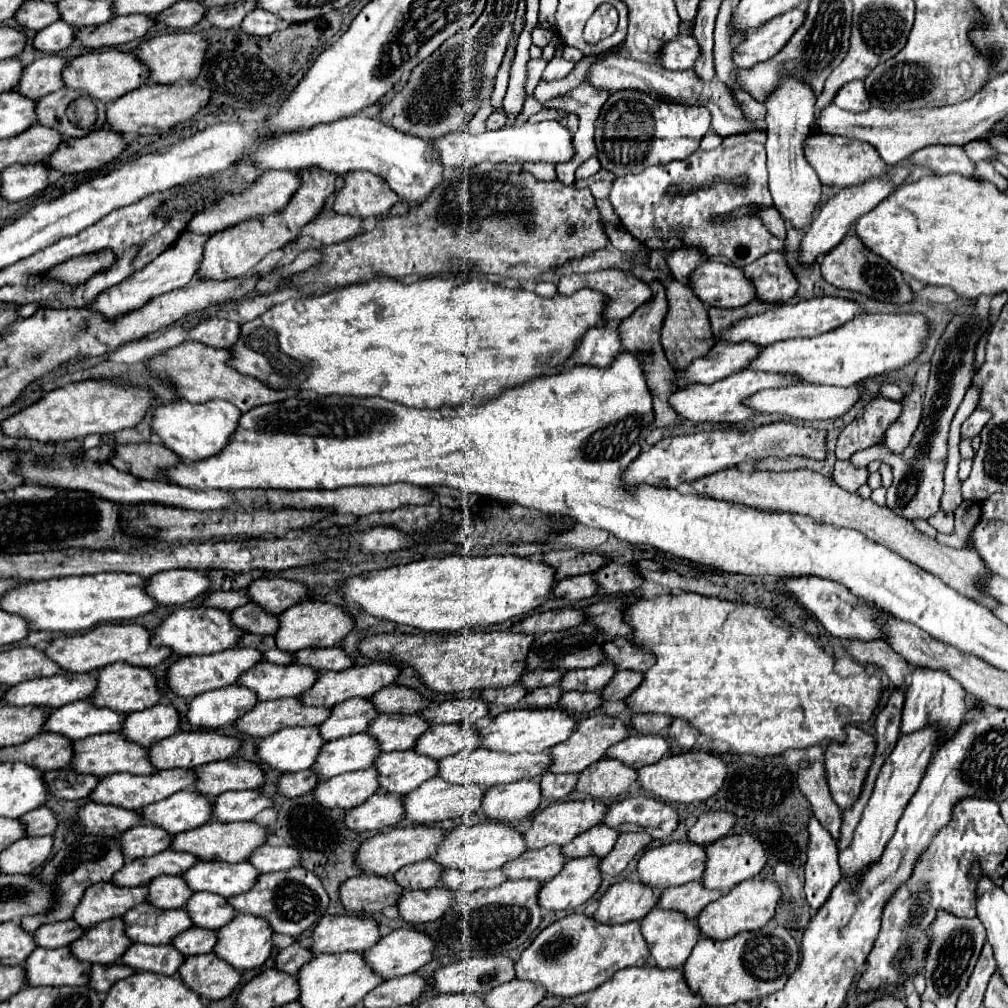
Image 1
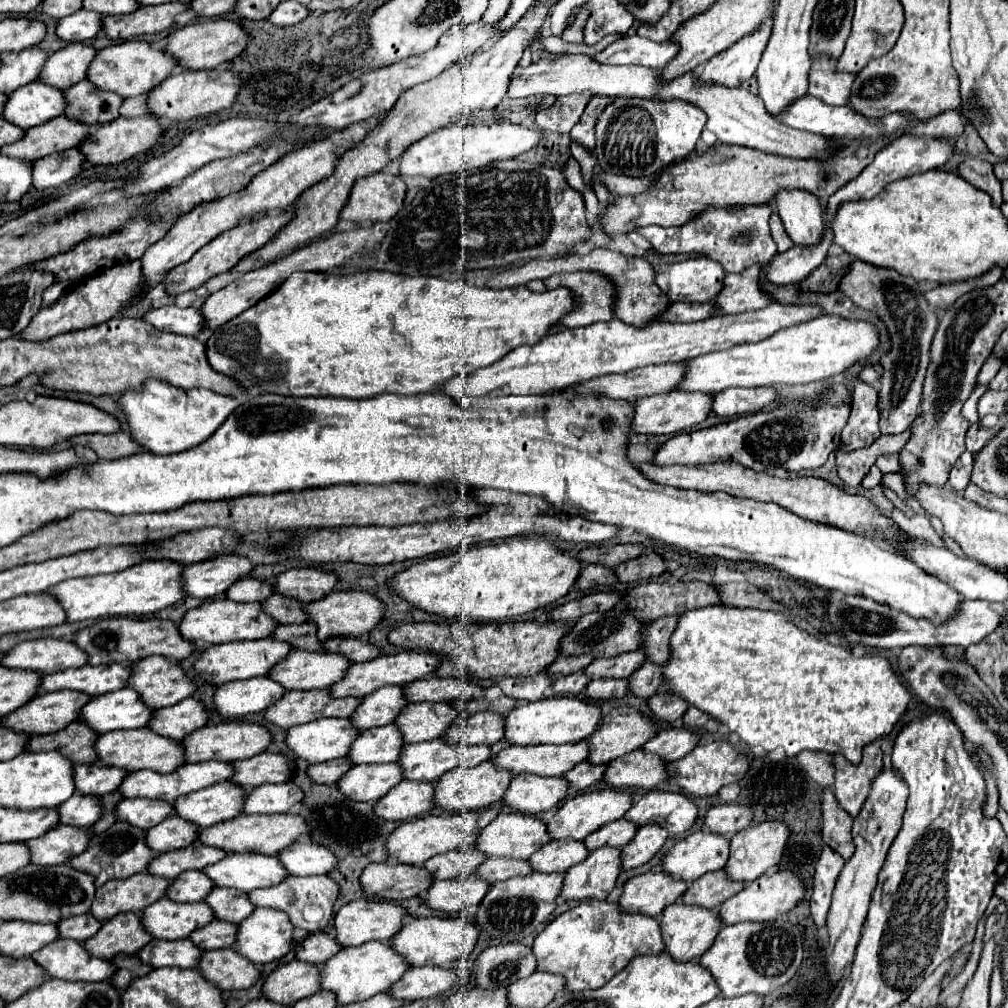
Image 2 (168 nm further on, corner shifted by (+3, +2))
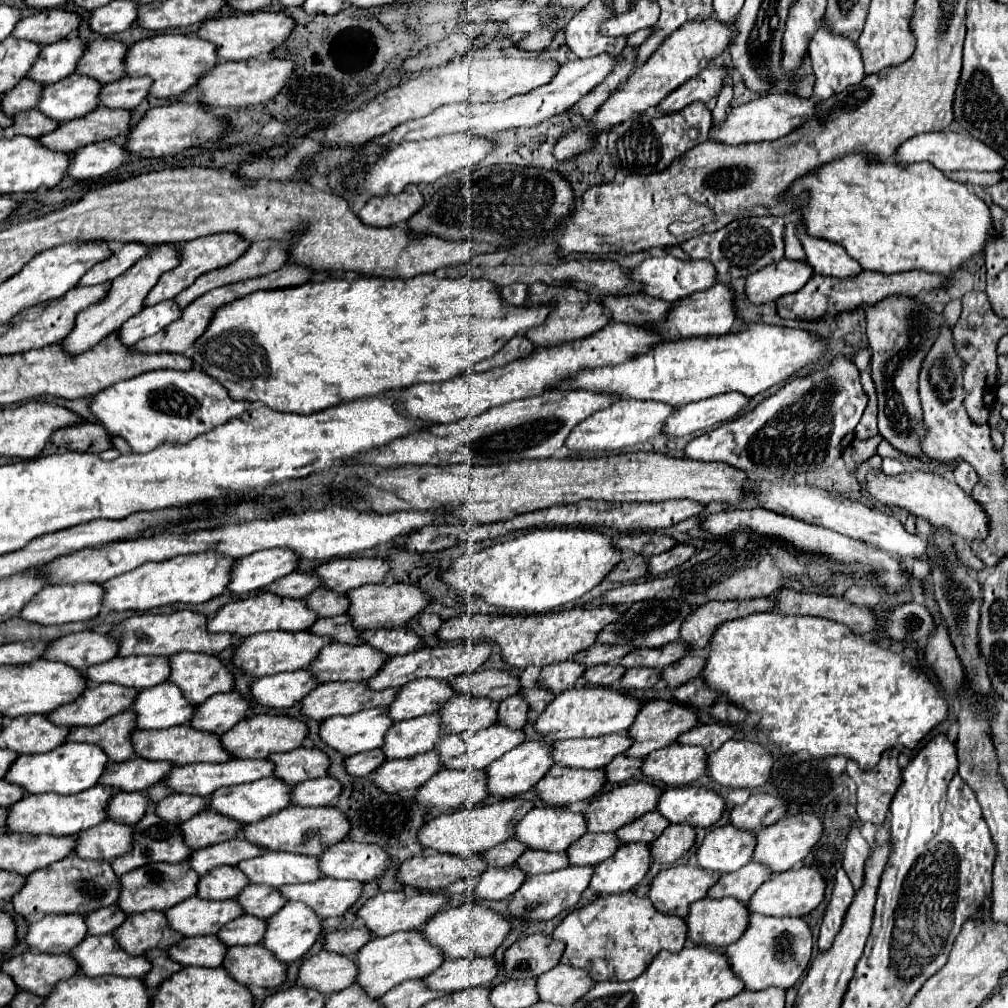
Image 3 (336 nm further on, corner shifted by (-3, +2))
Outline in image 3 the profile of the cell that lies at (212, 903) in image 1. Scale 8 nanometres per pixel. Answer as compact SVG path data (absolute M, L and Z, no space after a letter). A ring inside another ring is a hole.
M248 885L238 897L238 903L246 913L256 917L272 917L278 909L282 909L288 901L282 901L282 893L270 885Z

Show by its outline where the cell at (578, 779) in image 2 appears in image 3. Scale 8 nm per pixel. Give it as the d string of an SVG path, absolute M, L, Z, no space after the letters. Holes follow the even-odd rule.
M618 755L610 765L606 765L606 777L610 783L624 783L632 779L636 773L640 773L640 767L642 767L642 759Z

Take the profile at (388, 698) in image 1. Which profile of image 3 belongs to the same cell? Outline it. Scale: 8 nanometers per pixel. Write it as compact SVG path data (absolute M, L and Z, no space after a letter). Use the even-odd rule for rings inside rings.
M488 669L476 671L472 675L460 675L450 679L450 685L458 693L466 693L472 697L488 697L494 701L504 701L506 697L520 691L520 679L504 669Z

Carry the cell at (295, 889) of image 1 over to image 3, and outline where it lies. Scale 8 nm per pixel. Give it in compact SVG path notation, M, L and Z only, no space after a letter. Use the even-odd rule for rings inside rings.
M318 879L312 883L284 885L280 893L288 901L302 901L310 905L322 919L340 917L346 909L350 909L358 897L362 895L362 883L344 881L344 879Z

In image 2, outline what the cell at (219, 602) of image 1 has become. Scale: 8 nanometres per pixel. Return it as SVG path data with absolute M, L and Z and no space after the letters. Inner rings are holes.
M244 577L244 579L236 581L236 585L228 587L226 597L232 599L232 601L238 601L238 603L254 603L254 601L264 601L272 593L274 591L272 591L270 583ZM260 589L262 589L262 595L260 595Z

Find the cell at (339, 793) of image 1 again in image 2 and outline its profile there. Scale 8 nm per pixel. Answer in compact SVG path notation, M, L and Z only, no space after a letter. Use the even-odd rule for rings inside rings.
M398 763L356 765L356 767L348 769L348 773L344 773L344 777L340 777L340 781L336 783L336 787L340 789L340 793L344 793L344 797L352 797L352 801L378 801L394 785L398 785L400 779L402 779L402 769L400 769Z

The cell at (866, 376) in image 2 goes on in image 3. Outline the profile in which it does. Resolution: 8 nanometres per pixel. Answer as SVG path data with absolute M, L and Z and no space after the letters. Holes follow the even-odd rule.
M858 349L858 351L854 351L852 359L854 359L854 363L856 363L856 367L858 367L860 371L864 371L864 369L870 367L870 351L868 351L868 349Z

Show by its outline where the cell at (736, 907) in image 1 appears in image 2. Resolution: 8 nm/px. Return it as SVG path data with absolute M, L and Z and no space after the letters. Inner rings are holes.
M768 871L762 877L758 877L752 883L746 883L746 887L730 897L724 905L718 909L718 917L724 925L734 925L742 921L772 921L784 913L788 913L800 899L804 897L804 885L800 879L790 871Z

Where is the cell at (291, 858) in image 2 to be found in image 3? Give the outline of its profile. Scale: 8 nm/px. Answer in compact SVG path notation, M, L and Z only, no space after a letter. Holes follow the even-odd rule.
M344 839L320 855L320 871L334 879L356 879L362 883L380 879L388 869L388 853L374 843Z

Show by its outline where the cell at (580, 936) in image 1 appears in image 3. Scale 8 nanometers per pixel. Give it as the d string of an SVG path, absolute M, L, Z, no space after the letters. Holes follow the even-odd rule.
M634 893L602 895L588 907L570 911L552 933L566 943L560 963L586 969L598 981L632 981L646 971L658 951L680 951L686 943L686 921L658 913L648 897Z

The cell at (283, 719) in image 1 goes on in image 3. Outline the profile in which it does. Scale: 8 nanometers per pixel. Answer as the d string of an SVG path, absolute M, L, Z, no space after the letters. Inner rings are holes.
M340 681L340 683L322 683L302 701L302 715L316 721L324 721L332 715L352 715L370 707L388 707L398 689L374 691L366 681Z

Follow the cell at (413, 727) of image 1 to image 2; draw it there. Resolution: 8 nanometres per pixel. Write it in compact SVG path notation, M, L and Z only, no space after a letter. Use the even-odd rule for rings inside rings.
M446 702L410 703L394 719L394 723L400 733L404 733L404 743L418 743L441 738L452 719L458 716L459 712Z

